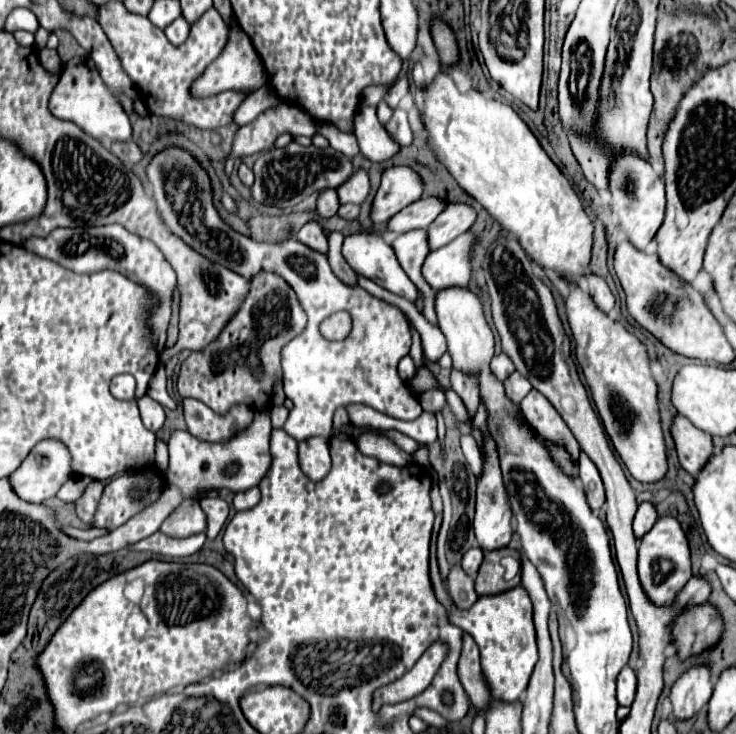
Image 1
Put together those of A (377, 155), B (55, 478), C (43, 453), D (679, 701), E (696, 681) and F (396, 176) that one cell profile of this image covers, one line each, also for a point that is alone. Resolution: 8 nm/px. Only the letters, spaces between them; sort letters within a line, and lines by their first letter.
A
B C
D E
F

